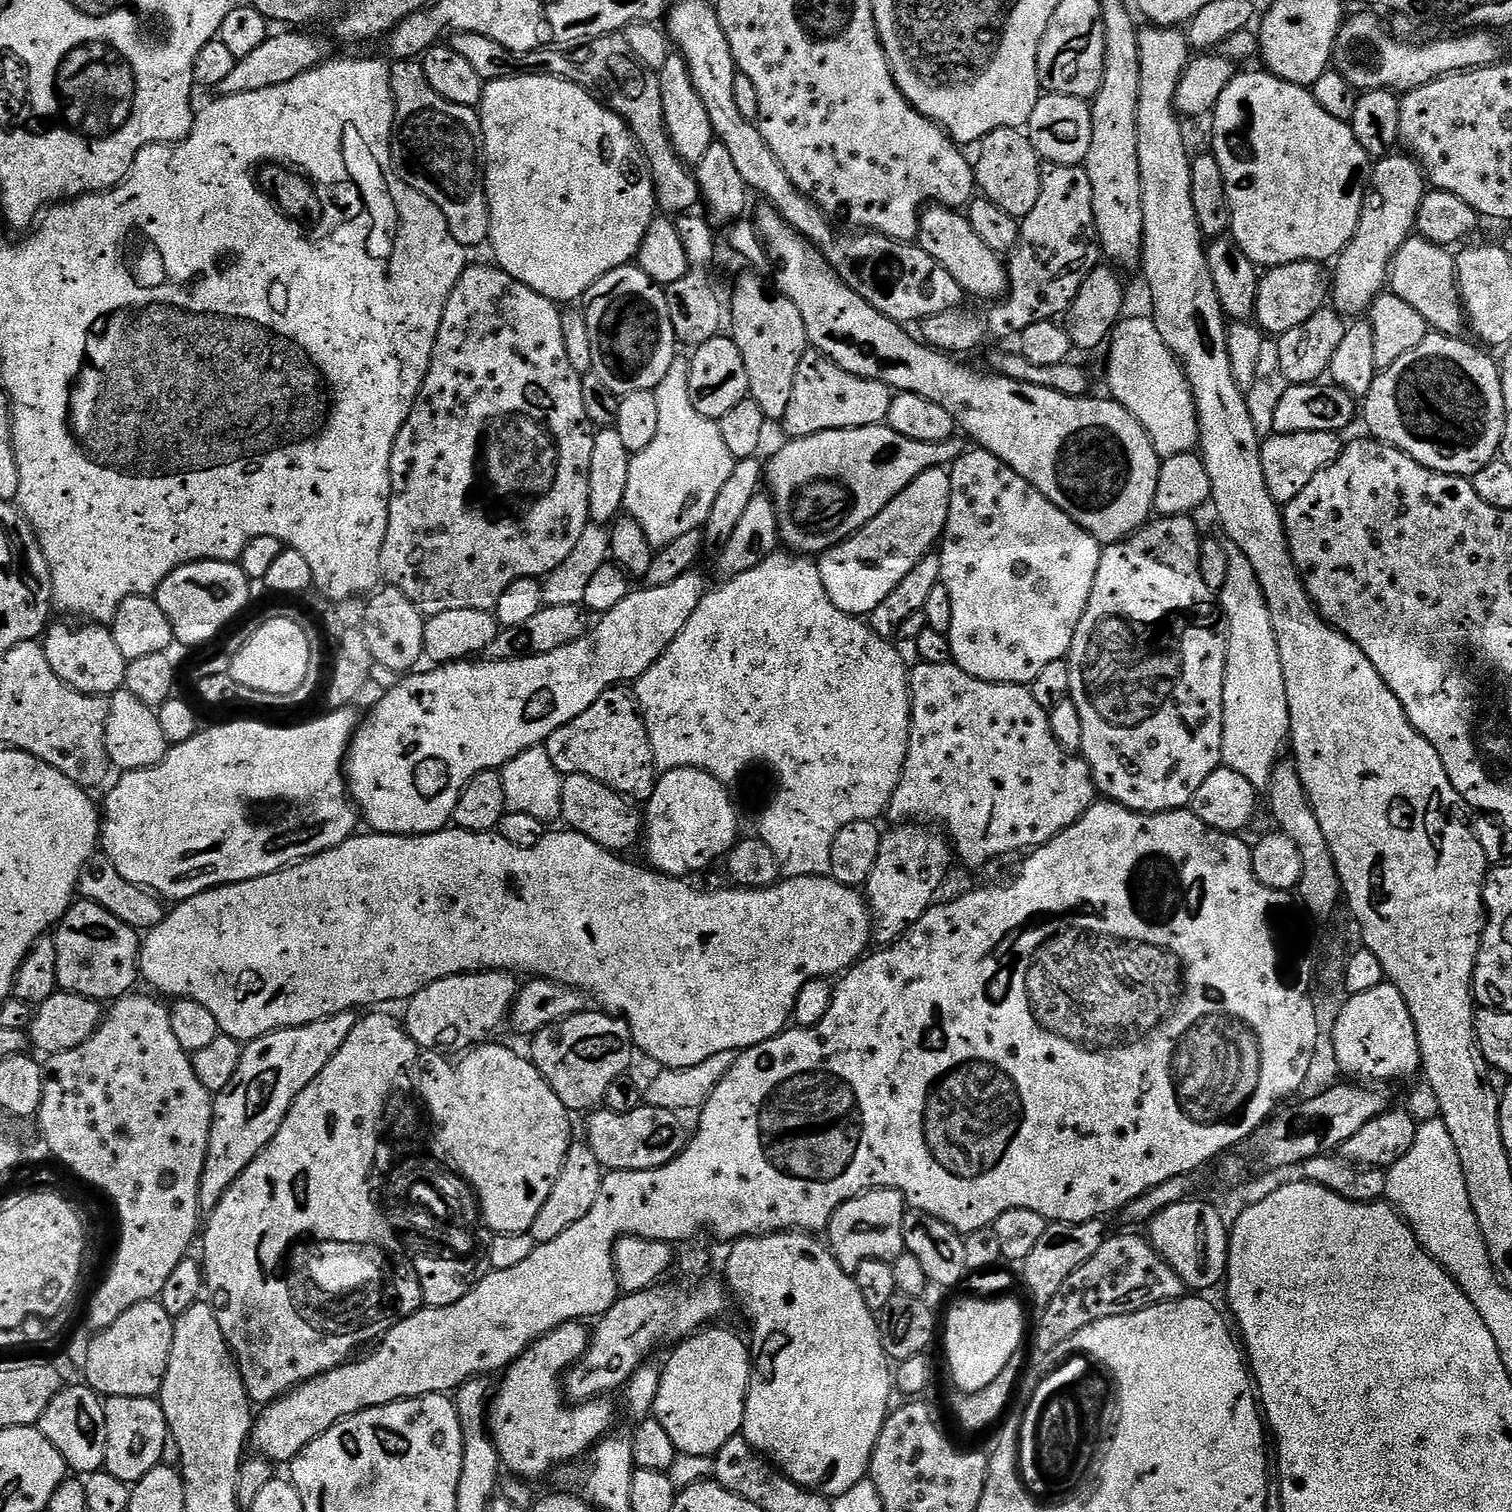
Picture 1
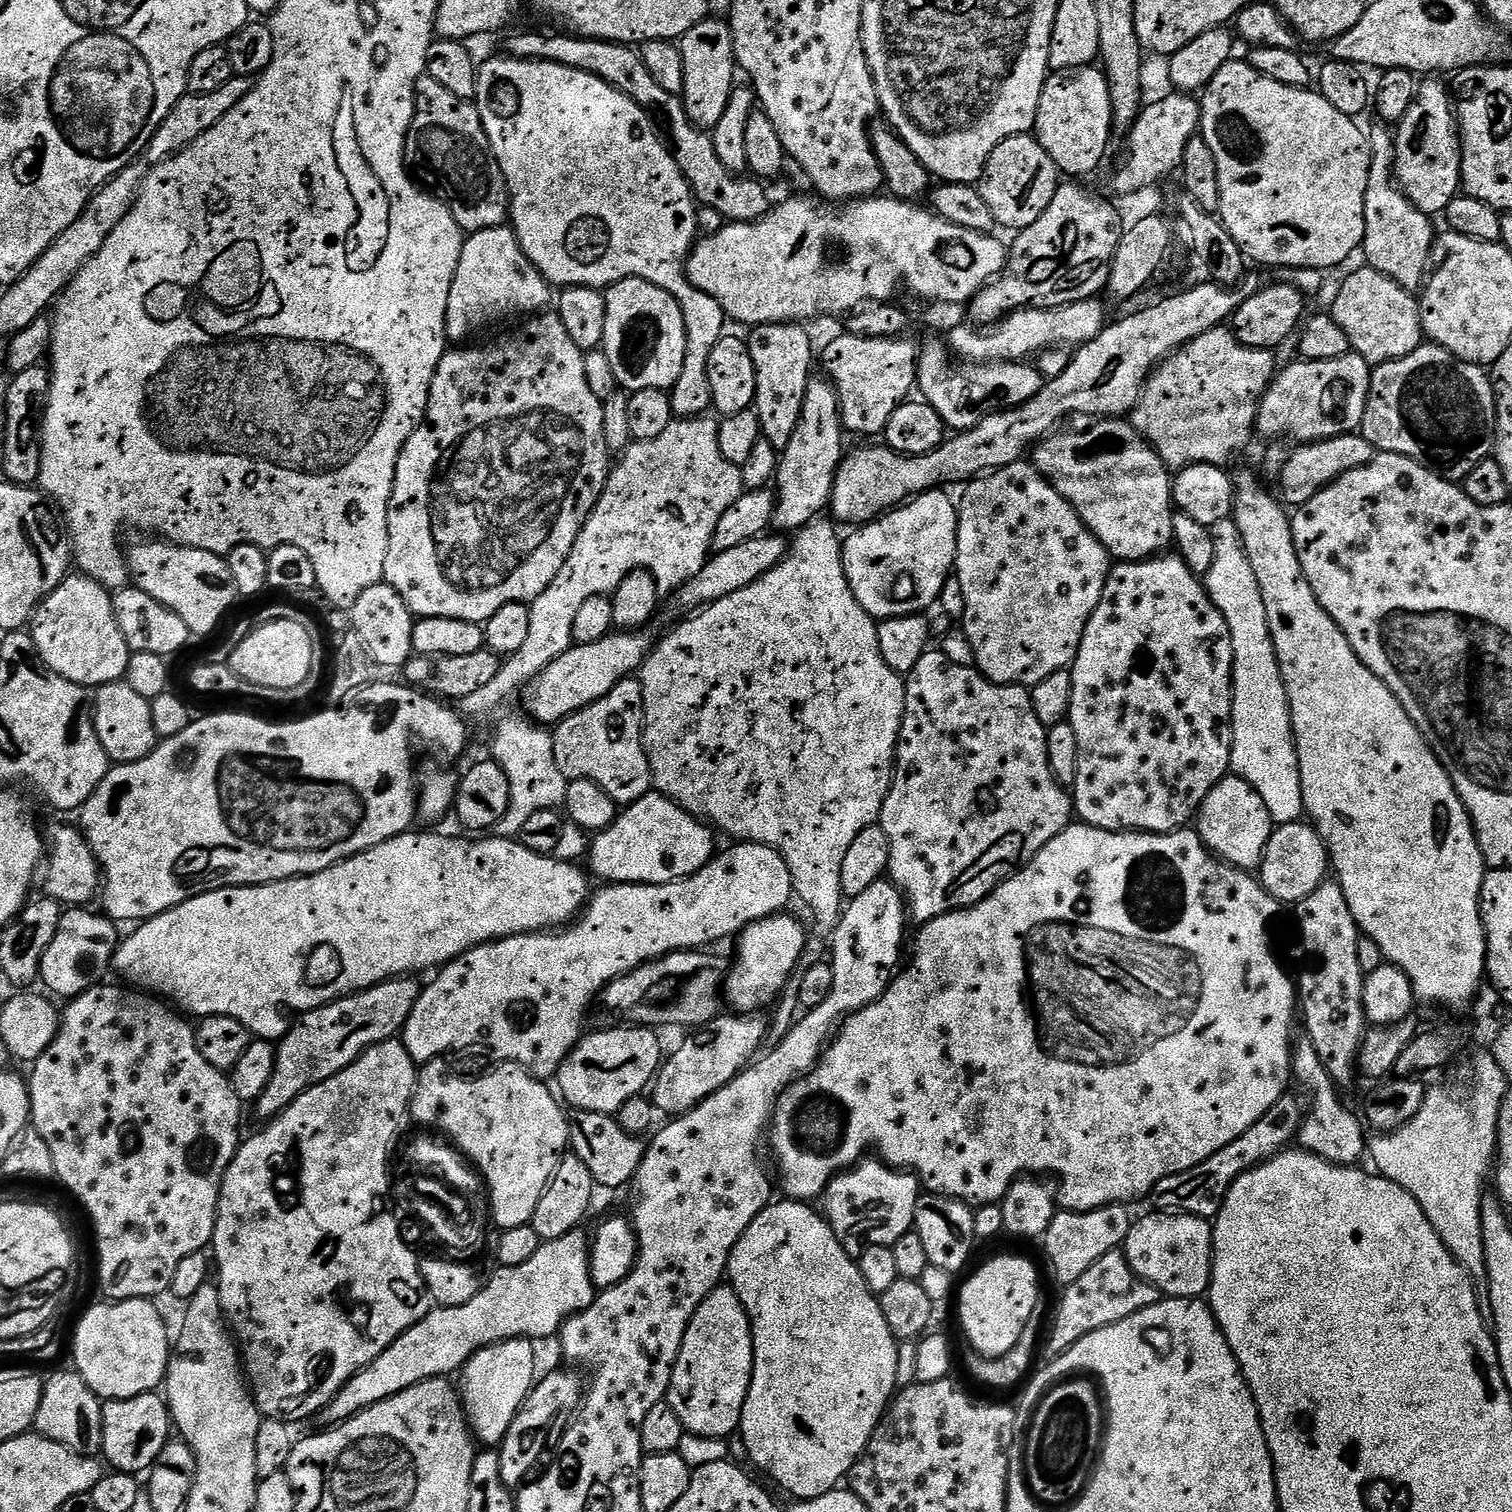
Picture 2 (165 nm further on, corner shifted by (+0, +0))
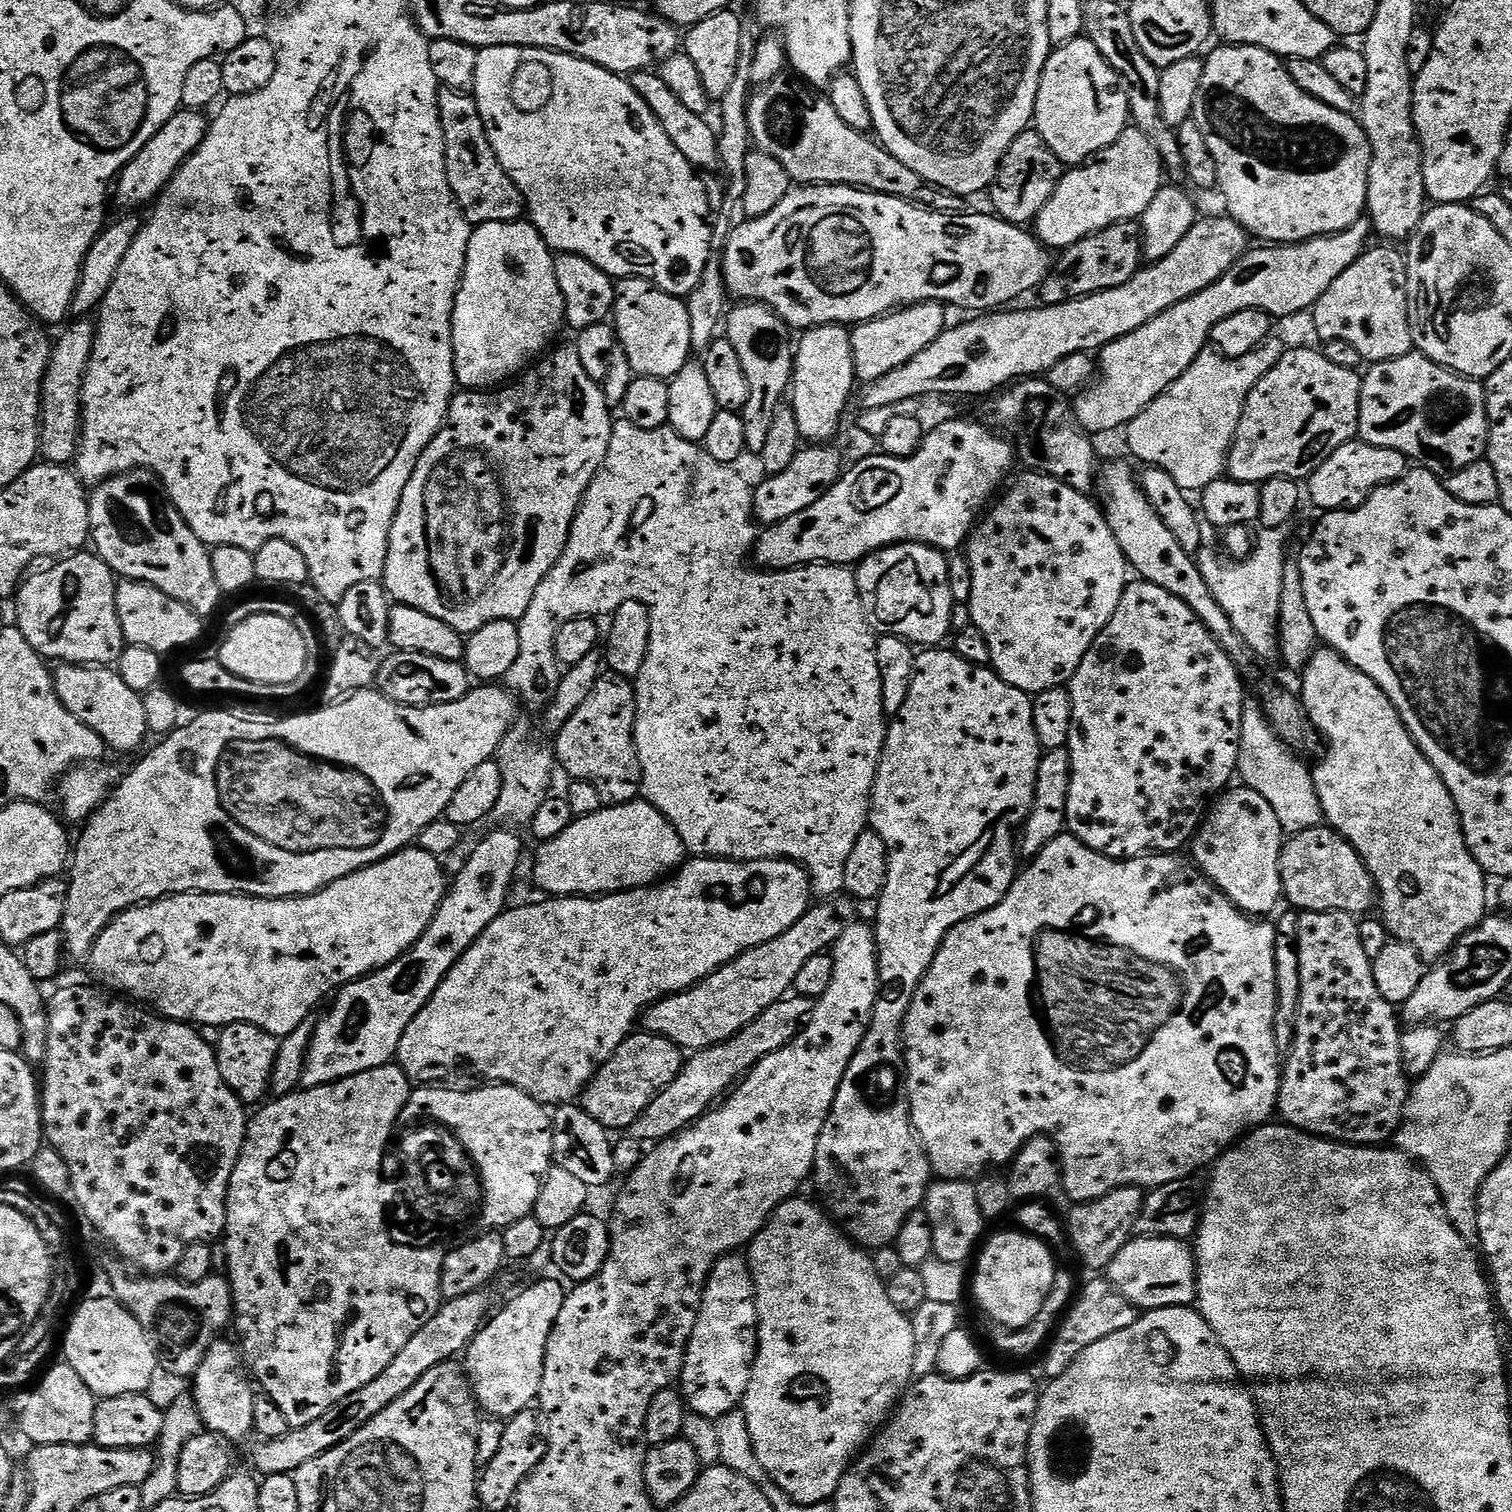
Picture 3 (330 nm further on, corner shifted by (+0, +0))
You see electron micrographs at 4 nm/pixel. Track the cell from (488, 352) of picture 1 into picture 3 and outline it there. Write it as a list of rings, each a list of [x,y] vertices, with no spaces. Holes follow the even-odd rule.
[[[574,346],[555,348],[553,347],[543,358],[537,359],[511,386],[500,386],[495,390],[460,390],[453,395],[448,407],[448,417],[430,442],[430,446],[426,446],[422,458],[418,458],[418,466],[414,466],[414,474],[410,474],[406,490],[402,490],[400,505],[390,526],[388,557],[382,583],[384,591],[396,604],[410,606],[410,602],[418,602],[414,605],[414,610],[420,610],[422,596],[436,596],[438,608],[434,608],[432,600],[422,609],[422,614],[430,614],[430,618],[439,618],[441,622],[446,622],[446,626],[461,634],[477,632],[482,626],[499,620],[519,622],[526,614],[530,598],[534,598],[534,590],[538,590],[542,578],[550,574],[550,570],[556,565],[562,550],[568,544],[568,535],[576,512],[584,500],[590,482],[596,477],[606,458],[606,450],[610,450],[614,423],[613,409],[608,407],[601,385],[595,384],[590,374],[586,374],[581,360],[578,359],[578,350]]]

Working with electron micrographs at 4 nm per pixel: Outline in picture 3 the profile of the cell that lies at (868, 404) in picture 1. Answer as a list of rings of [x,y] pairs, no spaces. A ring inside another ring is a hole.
[[[927,300],[925,304],[910,304],[889,312],[887,316],[855,325],[851,333],[857,381],[874,382],[882,378],[882,374],[890,374],[890,370],[898,370],[898,366],[910,362],[914,354],[922,354],[922,350],[926,350],[926,346],[945,330],[944,308],[943,303]]]

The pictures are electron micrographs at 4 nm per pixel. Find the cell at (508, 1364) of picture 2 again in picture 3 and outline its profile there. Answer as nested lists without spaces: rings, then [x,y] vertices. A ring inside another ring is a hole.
[[[559,1279],[556,1280],[536,1280],[529,1288],[522,1289],[500,1313],[497,1311],[480,1329],[480,1333],[468,1343],[462,1367],[468,1373],[468,1385],[472,1387],[472,1394],[481,1413],[507,1422],[519,1412],[529,1411],[539,1397],[546,1342],[558,1318],[558,1310],[562,1310],[562,1302],[566,1295],[566,1288],[563,1288],[565,1285]]]

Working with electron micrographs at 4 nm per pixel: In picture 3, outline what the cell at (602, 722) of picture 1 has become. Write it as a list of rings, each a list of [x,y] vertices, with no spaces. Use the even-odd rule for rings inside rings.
[[[601,674],[594,682],[593,689],[590,690],[589,697],[582,702],[582,706],[575,710],[572,717],[566,722],[564,726],[555,733],[554,740],[556,740],[556,748],[554,747],[554,760],[557,765],[560,764],[569,772],[569,777],[572,780],[581,780],[582,782],[590,782],[590,786],[594,786],[594,790],[598,790],[601,801],[605,805],[611,806],[614,804],[628,804],[630,801],[637,799],[641,795],[642,789],[640,786],[640,763],[638,762],[638,754],[636,753],[636,739],[632,736],[634,734],[634,726],[636,725],[636,690],[633,681],[626,676],[618,676],[615,674]]]

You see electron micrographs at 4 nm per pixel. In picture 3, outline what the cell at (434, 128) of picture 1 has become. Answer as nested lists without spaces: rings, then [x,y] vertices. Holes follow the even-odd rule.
[[[441,91],[440,122],[444,135],[446,178],[450,182],[452,196],[458,202],[468,223],[475,226],[486,222],[510,222],[525,215],[524,199],[510,182],[506,170],[498,162],[486,138],[486,126],[478,114],[475,99],[467,92]]]

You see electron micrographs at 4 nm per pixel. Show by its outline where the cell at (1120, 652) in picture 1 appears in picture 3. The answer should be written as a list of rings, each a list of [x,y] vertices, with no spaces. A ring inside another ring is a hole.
[[[1137,579],[1129,583],[1118,602],[1118,610],[1114,610],[1110,622],[1100,631],[1098,638],[1094,638],[1090,650],[1086,650],[1086,658],[1082,658],[1082,666],[1078,666],[1070,682],[1072,721],[1066,747],[1072,759],[1072,777],[1066,802],[1067,831],[1090,850],[1108,856],[1111,860],[1133,860],[1134,857],[1145,854],[1179,853],[1180,847],[1184,843],[1185,847],[1195,837],[1210,805],[1233,783],[1237,775],[1242,714],[1246,703],[1240,672],[1241,669],[1228,657],[1223,646],[1213,638],[1210,630],[1206,630],[1198,614],[1194,614],[1194,610],[1190,610],[1190,606],[1182,602],[1182,598],[1174,598],[1170,590],[1162,590],[1162,586],[1154,586],[1149,580]]]

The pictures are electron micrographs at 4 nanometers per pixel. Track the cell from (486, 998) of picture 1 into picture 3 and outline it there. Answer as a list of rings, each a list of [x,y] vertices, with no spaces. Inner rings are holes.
[[[692,858],[671,878],[665,879],[663,882],[657,882],[646,888],[630,888],[627,892],[609,892],[602,896],[557,896],[555,898],[540,898],[544,900],[538,901],[537,904],[524,904],[521,908],[509,907],[498,918],[494,918],[494,922],[490,922],[490,926],[486,926],[486,930],[482,930],[482,934],[471,946],[469,946],[466,950],[466,954],[462,954],[460,961],[458,961],[446,974],[446,978],[438,986],[438,990],[434,990],[430,1002],[426,1002],[426,1006],[422,1006],[422,1010],[414,1018],[414,1022],[410,1022],[410,1026],[406,1026],[406,1034],[402,1034],[402,1042],[396,1051],[396,1060],[410,1078],[416,1078],[419,1072],[424,1072],[427,1068],[465,1068],[466,1071],[473,1072],[476,1076],[481,1076],[481,1078],[484,1079],[481,1081],[509,1084],[518,1090],[522,1090],[527,1096],[534,1098],[539,1104],[545,1106],[559,1106],[573,1103],[573,1101],[583,1093],[584,1089],[588,1087],[591,1080],[594,1079],[598,1069],[618,1050],[618,1046],[622,1046],[622,1042],[633,1035],[642,1013],[648,1009],[651,1004],[656,1004],[660,1000],[663,1000],[665,996],[672,996],[676,992],[685,992],[686,989],[696,985],[699,980],[704,980],[710,974],[714,974],[714,970],[726,966],[731,960],[741,956],[746,950],[750,950],[754,946],[762,946],[766,942],[778,938],[778,934],[790,930],[790,926],[794,926],[794,922],[798,922],[798,918],[802,918],[802,914],[808,912],[810,901],[813,899],[813,896],[812,882],[808,879],[808,873],[793,860],[745,860],[741,862],[738,860],[717,860],[715,858]]]

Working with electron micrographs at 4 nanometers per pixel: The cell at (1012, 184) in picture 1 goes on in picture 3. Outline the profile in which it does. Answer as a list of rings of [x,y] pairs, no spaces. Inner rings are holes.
[[[1035,130],[1024,132],[1006,150],[996,177],[992,180],[990,197],[992,196],[991,211],[1007,224],[1028,226],[1036,219],[1036,215],[1050,202],[1054,190],[1062,175],[1060,159],[1046,146],[1044,139]]]

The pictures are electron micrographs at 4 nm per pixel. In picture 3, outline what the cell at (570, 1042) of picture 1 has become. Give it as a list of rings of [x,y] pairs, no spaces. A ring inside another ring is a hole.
[[[637,1031],[618,1046],[614,1055],[596,1072],[582,1093],[582,1106],[590,1118],[609,1130],[627,1130],[658,1093],[674,1082],[682,1065],[682,1049],[651,1032]]]

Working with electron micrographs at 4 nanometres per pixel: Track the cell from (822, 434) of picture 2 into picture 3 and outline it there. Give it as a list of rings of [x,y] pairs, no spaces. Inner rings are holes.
[[[823,324],[799,333],[792,357],[790,407],[794,410],[794,418],[798,418],[801,441],[813,445],[835,441],[832,439],[840,428],[840,419],[848,408],[848,399],[851,396],[853,399],[857,384],[852,333],[845,325]]]

